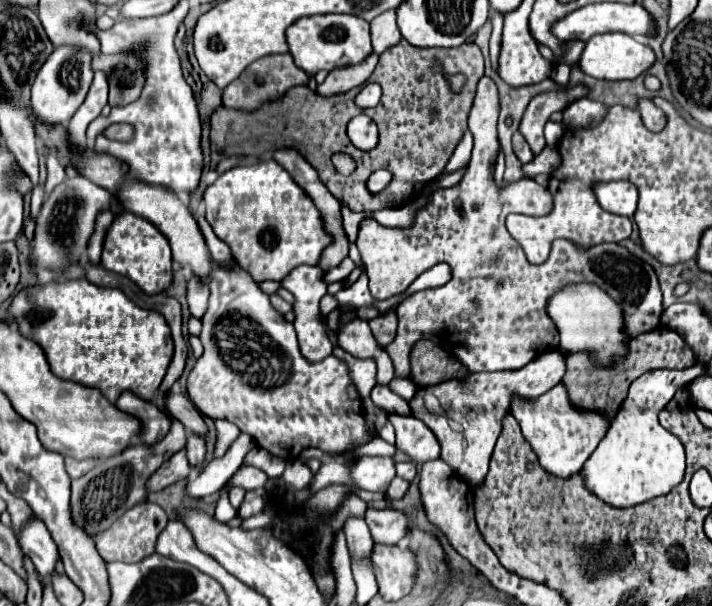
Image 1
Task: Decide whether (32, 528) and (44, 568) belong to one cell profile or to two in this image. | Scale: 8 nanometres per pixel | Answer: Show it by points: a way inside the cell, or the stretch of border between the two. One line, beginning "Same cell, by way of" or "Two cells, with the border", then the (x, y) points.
Same cell, by way of (37, 549), (47, 560)

